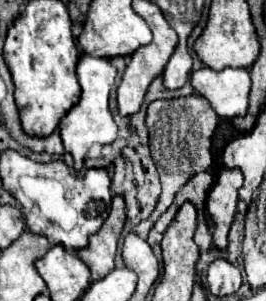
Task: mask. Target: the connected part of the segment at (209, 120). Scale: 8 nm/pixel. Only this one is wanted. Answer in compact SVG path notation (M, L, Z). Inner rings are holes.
M189 95L189 97L177 97L177 99L167 99L167 101L153 101L147 107L147 127L149 127L149 147L151 147L151 157L155 161L155 167L161 175L161 197L155 207L155 211L139 223L133 231L147 239L147 233L151 231L153 223L169 209L173 203L175 193L197 173L209 171L213 165L213 153L211 153L211 137L217 127L217 113L213 107L203 99L201 95Z

